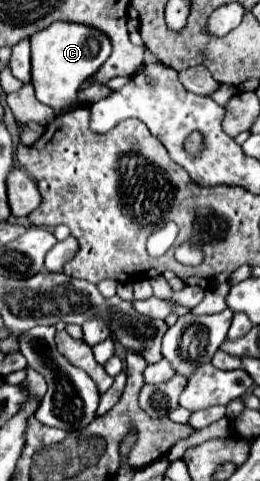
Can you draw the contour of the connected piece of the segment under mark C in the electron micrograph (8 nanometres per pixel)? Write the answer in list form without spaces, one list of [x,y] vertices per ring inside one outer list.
[[[56,21],[44,31],[38,31],[30,39],[32,43],[32,85],[40,103],[46,103],[54,109],[56,115],[66,113],[80,105],[78,87],[98,71],[98,67],[110,57],[110,41],[102,31],[78,25]]]

